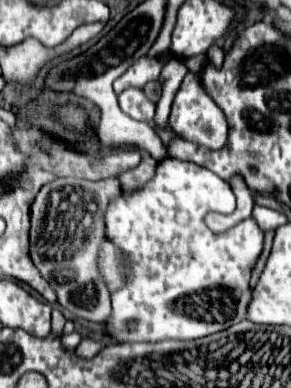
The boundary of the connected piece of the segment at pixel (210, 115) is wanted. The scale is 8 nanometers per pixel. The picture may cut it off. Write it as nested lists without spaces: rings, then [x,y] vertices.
[[[187,73],[175,99],[173,99],[173,107],[171,107],[171,115],[169,115],[169,125],[173,129],[173,133],[177,133],[179,137],[197,143],[201,147],[207,149],[223,149],[228,141],[228,124],[223,111],[215,105],[215,101],[205,93],[203,85],[195,79],[193,73]]]

